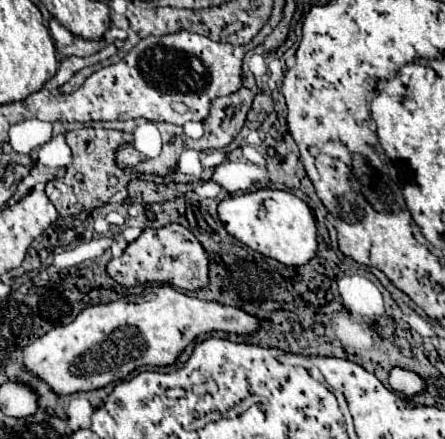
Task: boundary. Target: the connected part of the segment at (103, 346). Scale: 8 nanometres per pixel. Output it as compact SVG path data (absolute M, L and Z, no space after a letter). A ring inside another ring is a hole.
M149 287L141 295L127 295L119 301L107 305L93 305L79 313L77 319L65 327L55 327L43 337L35 339L23 349L23 367L43 379L49 389L57 395L71 395L81 391L95 391L113 381L125 379L131 371L139 367L165 367L175 363L179 353L199 335L211 331L227 331L227 333L251 333L259 329L259 319L227 305L219 305L213 301L201 301L195 297L187 297L173 287Z

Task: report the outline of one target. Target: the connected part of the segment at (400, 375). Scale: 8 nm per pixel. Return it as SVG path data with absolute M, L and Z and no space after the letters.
M395 367L389 373L389 385L393 391L403 393L403 395L417 395L425 389L425 383L417 373L407 371L407 369L399 369L399 367Z

